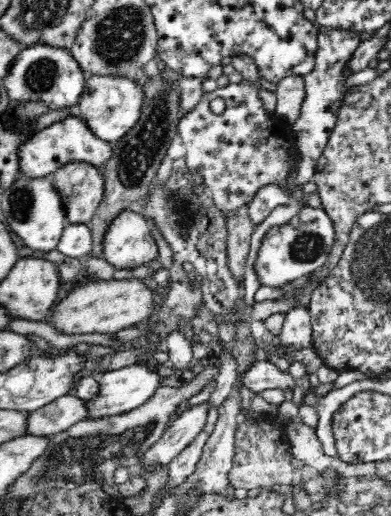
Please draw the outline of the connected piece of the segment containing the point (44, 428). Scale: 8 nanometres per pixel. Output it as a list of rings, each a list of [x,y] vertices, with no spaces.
[[[70,393],[31,412],[26,434],[50,436],[66,431],[68,427],[87,420],[90,417],[88,411],[88,400],[79,398],[76,393]]]

